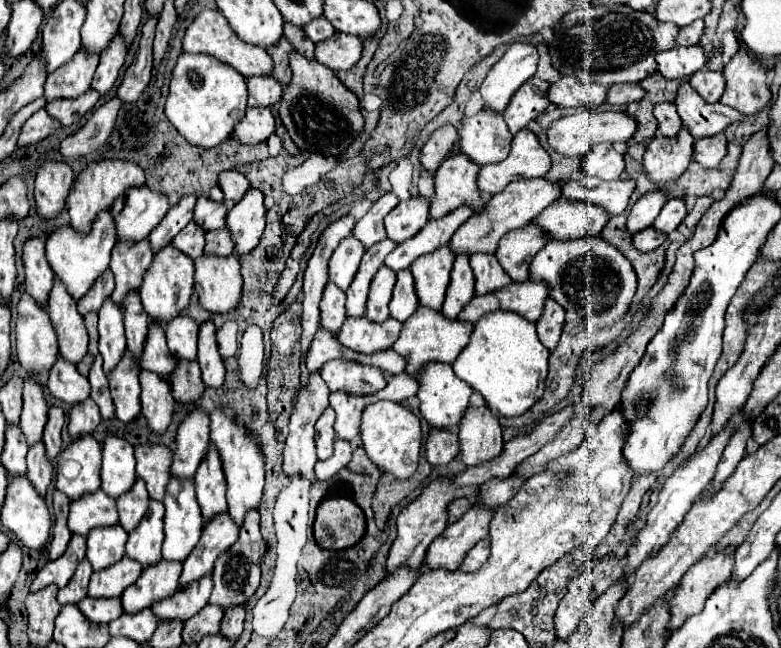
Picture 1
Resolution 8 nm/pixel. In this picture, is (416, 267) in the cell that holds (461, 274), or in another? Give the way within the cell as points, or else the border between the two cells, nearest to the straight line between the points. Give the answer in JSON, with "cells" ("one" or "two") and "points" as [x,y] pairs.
{"cells":"two","points":[[441,311],[443,302],[445,301],[445,294],[447,288],[449,287],[451,270],[453,269],[453,264],[457,256]]}

